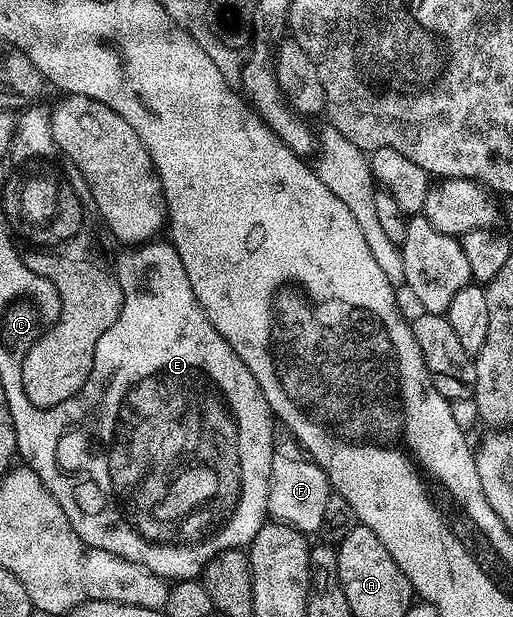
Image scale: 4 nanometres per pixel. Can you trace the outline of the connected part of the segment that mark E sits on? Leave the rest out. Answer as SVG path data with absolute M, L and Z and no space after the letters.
M160 240L144 243L144 265L132 265L132 273L128 273L128 293L124 301L136 301L136 305L132 305L132 309L122 309L118 323L110 327L102 339L98 339L95 368L87 387L82 387L80 397L72 401L64 413L42 421L42 425L36 427L36 435L16 439L16 451L21 458L24 456L23 464L34 470L54 499L58 499L58 507L66 511L66 519L70 519L74 531L88 549L110 551L154 571L159 577L186 581L199 578L204 572L204 564L214 555L251 545L254 535L258 535L260 528L266 524L274 414L266 403L266 395L262 395L262 387L258 387L258 379L250 375L250 367L246 367L230 343L218 335L214 323L210 323L198 303L186 275L186 267L182 267L182 259L178 259L178 251L167 240Z

